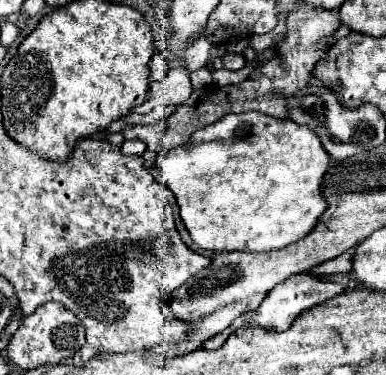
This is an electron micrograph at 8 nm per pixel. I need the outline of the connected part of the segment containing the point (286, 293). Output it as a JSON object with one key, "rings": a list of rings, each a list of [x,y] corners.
{"rings":[[[304,272],[298,274],[298,276],[294,274],[294,276],[290,276],[284,284],[276,286],[276,288],[266,296],[266,300],[260,304],[258,310],[247,312],[234,320],[226,330],[221,332],[221,336],[224,336],[224,340],[226,340],[226,338],[237,329],[248,327],[284,332],[284,330],[288,330],[288,328],[292,326],[292,322],[294,322],[302,312],[312,310],[314,306],[320,306],[320,302],[326,302],[326,300],[330,300],[330,298],[342,294],[342,292],[344,292],[344,286],[340,286],[340,284],[336,284],[336,282],[324,282],[324,280],[320,280],[320,278],[312,278],[312,276],[304,274]]]}

